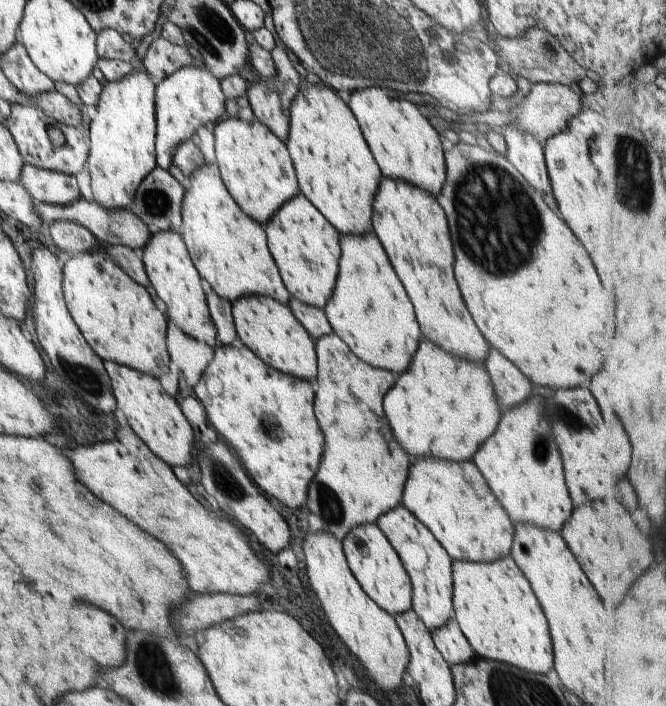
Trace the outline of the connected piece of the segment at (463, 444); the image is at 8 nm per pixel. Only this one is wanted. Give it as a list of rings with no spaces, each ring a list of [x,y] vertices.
[[[428,340],[420,342],[420,348],[412,358],[410,368],[401,373],[402,376],[397,375],[394,388],[388,390],[383,400],[384,412],[390,422],[392,434],[412,461],[420,456],[434,456],[442,460],[454,460],[454,462],[472,461],[478,446],[482,446],[482,442],[490,434],[494,434],[502,411],[497,404],[490,374],[484,368],[486,368],[484,362],[462,360],[454,354],[448,354],[440,346],[434,346]]]

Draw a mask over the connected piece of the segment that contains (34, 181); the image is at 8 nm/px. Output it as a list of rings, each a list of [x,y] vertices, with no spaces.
[[[25,164],[19,182],[34,202],[68,206],[81,198],[76,175],[70,176]]]

